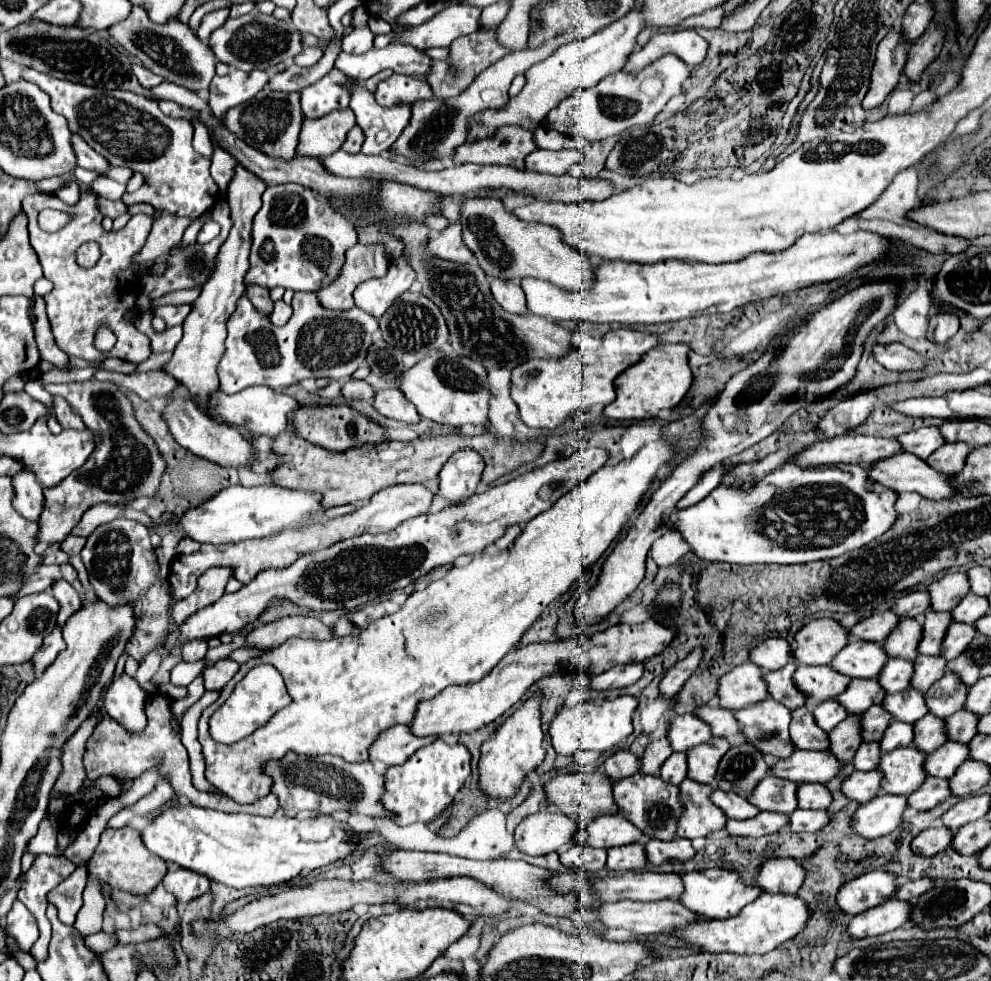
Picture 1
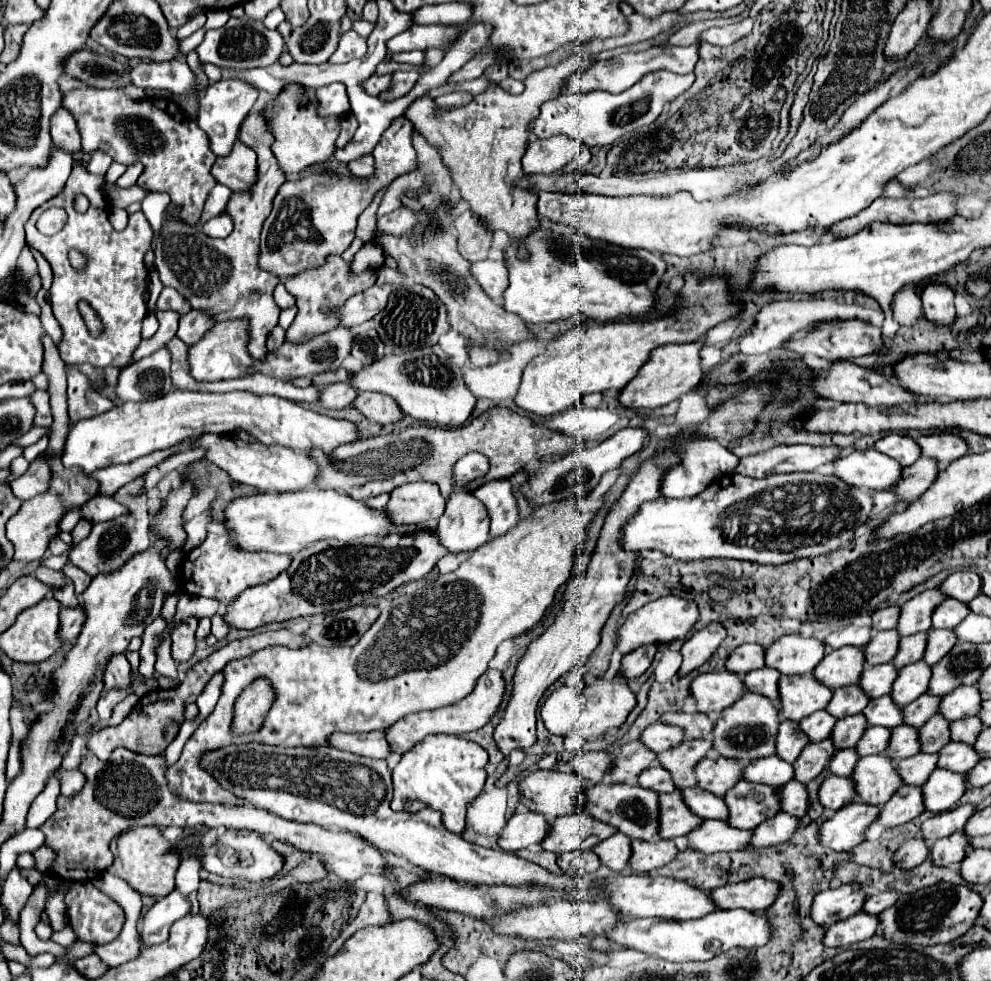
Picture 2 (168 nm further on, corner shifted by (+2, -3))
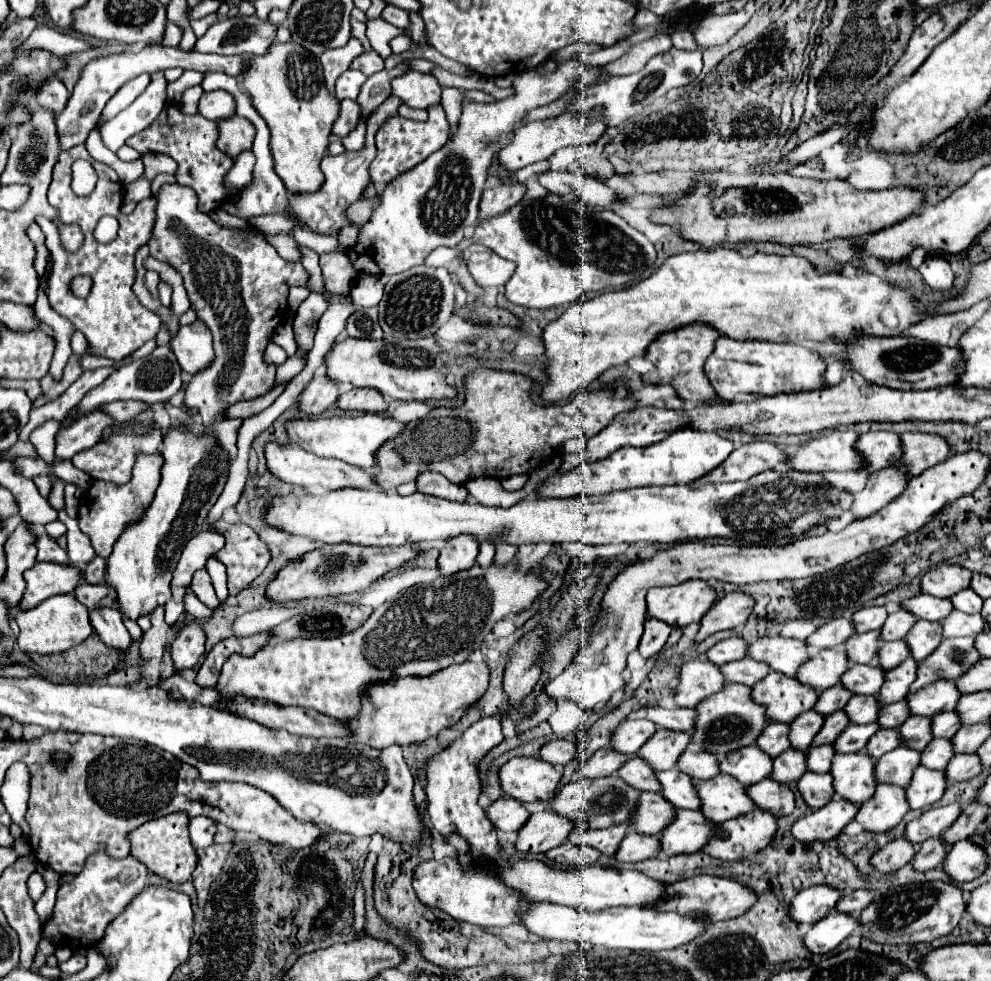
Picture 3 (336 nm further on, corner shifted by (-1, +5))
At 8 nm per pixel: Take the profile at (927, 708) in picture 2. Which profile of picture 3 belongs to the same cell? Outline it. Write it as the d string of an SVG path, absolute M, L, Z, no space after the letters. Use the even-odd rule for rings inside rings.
M901 700L901 702L887 704L881 708L879 726L881 728L899 728L907 718L909 718L909 706L905 704L905 700Z

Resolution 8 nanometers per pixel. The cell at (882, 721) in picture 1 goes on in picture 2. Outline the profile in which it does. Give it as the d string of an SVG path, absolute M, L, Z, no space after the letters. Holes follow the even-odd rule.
M854 714L838 720L830 734L834 748L854 748L854 742L862 738L864 730L866 730L866 718L862 714Z

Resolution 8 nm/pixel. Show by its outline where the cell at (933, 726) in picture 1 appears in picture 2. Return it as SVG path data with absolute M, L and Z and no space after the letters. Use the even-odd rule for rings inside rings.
M906 724L898 726L898 728L892 728L886 754L892 762L918 754L918 730L916 728L906 728Z

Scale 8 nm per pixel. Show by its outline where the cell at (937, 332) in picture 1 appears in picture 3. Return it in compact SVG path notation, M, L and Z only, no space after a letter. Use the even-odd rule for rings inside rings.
M927 256L919 268L923 280L933 290L951 290L953 288L953 272L949 262L943 256Z

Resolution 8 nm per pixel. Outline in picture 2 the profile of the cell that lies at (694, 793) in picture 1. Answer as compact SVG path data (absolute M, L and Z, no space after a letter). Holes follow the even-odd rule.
M674 790L672 794L658 796L658 810L660 810L658 836L664 840L686 836L690 828L696 828L698 822L702 822L702 818L694 816L690 808L682 804L682 796L678 796L678 790Z

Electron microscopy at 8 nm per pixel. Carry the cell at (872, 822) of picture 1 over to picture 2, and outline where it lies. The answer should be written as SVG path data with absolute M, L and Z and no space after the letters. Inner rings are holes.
M852 802L836 810L832 818L822 822L818 840L836 852L848 852L862 842L862 832L876 820L880 808Z

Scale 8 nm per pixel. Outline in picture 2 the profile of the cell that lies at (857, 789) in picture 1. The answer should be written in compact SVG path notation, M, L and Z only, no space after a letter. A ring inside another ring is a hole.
M828 776L818 788L818 800L828 810L838 810L856 800L854 782L850 778Z

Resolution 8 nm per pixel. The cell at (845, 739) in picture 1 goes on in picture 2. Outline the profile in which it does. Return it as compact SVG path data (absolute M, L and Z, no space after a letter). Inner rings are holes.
M830 738L824 742L818 742L818 744L804 746L798 760L792 764L794 766L794 780L810 782L812 778L816 778L826 768L826 760L830 760L830 756L834 752L836 750L834 750L834 746L830 746Z

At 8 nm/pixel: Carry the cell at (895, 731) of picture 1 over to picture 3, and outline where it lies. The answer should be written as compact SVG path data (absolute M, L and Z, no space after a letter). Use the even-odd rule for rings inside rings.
M849 724L843 734L835 740L835 748L841 754L849 754L849 752L863 752L865 744L869 742L871 736L875 736L879 730L879 724L865 724L865 726L855 726Z

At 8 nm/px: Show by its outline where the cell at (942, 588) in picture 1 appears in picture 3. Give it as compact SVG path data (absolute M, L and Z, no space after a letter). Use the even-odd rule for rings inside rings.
M897 608L889 614L887 622L881 628L881 638L883 640L901 640L907 636L907 632L913 628L917 622L917 616L911 612L905 612L905 608Z

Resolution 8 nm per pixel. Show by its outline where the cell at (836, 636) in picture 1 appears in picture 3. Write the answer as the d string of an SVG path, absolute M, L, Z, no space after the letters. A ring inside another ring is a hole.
M765 636L749 644L749 656L753 660L769 664L775 672L795 676L797 668L809 658L809 646L805 640L785 636Z

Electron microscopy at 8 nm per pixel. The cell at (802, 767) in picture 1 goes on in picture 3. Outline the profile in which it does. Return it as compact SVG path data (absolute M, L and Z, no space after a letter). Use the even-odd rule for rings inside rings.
M757 744L739 748L737 752L729 752L721 760L721 772L737 778L743 784L757 784L757 780L767 778L767 774L773 768L773 758L765 756Z

